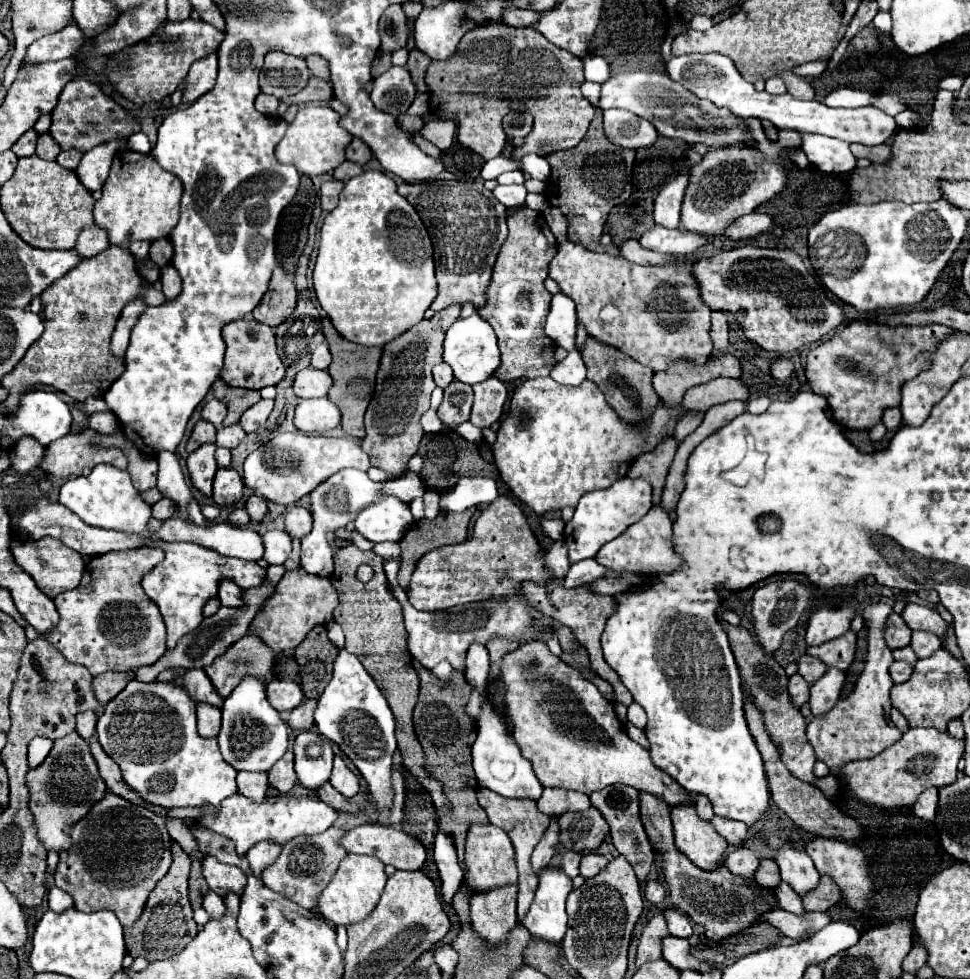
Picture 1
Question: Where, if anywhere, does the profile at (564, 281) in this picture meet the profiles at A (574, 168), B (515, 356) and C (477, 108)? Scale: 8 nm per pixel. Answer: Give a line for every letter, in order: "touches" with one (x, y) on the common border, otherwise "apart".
A: touches (568, 228)
B: touches (555, 238)
C: apart

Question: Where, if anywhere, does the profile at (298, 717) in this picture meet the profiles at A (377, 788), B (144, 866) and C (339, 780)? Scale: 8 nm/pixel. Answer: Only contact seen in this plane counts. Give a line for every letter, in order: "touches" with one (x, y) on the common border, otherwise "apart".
A: touches (314, 711)
B: apart
C: apart

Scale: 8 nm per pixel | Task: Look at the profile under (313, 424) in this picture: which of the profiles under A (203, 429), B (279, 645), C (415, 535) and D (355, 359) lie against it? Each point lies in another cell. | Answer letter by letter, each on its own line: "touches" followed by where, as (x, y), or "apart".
A: apart
B: apart
C: apart
D: touches (336, 406)

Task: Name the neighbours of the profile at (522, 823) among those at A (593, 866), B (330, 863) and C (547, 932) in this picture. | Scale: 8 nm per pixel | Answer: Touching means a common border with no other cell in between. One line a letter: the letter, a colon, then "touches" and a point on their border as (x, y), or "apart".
A: apart
B: apart
C: touches (533, 897)

